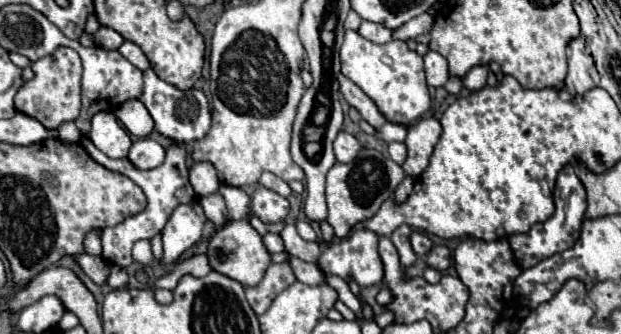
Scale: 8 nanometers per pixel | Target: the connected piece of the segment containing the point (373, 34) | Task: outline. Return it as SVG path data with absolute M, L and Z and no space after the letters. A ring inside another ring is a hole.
M363 20L361 26L359 26L359 34L371 42L377 42L377 44L385 44L389 40L393 40L393 30L387 30L387 26L379 26L375 22L367 22Z

